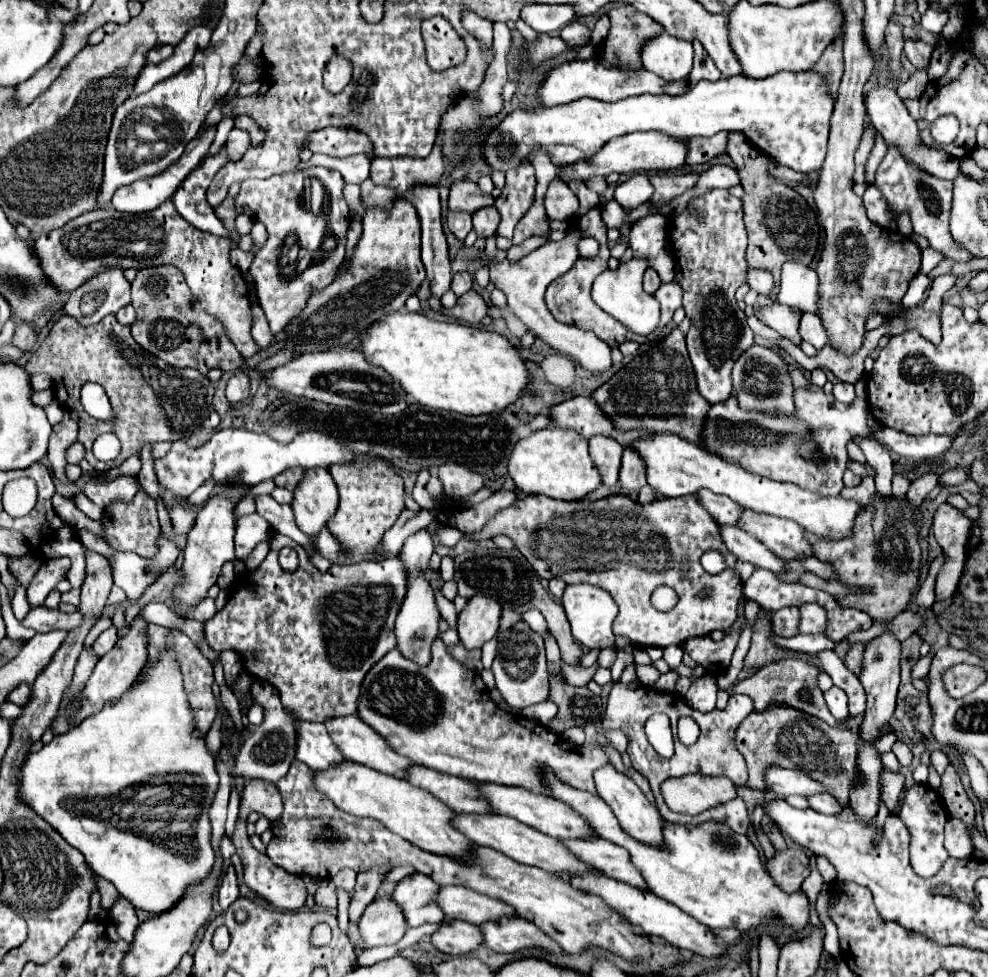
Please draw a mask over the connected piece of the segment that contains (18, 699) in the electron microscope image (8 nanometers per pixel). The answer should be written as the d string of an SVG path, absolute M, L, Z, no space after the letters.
M19 684L19 686L11 692L11 696L9 696L11 700L9 700L9 702L17 704L17 706L23 706L23 704L27 704L29 696L31 696L31 684Z

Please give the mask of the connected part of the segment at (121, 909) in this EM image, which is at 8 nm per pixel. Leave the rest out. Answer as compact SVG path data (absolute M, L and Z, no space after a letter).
M119 896L113 906L111 906L111 920L115 924L119 924L119 934L121 938L125 938L127 942L133 940L133 932L139 924L135 908L129 904L129 900L123 900L123 896Z

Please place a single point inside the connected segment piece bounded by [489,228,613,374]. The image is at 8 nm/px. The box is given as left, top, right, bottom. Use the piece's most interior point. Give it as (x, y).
(524, 283)

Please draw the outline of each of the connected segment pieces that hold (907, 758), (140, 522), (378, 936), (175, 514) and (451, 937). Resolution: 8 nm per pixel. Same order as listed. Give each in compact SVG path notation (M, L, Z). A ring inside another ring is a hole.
M897 740L897 742L893 744L893 754L897 756L897 760L899 760L903 766L911 766L911 762L913 762L913 752L911 752L911 748L909 748L905 742Z
M143 490L137 492L137 496L133 498L131 504L117 502L117 504L105 508L103 524L107 526L105 540L113 548L117 548L121 552L125 552L125 550L135 552L143 558L149 558L149 556L157 554L157 536L161 536L161 524L159 524L159 518L157 518L155 502Z
M375 898L363 912L359 920L359 934L365 942L365 948L397 944L407 930L401 908L389 898Z
M173 506L169 516L177 534L187 534L187 530L193 526L193 520L195 520L195 512L185 506Z
M461 920L441 922L437 932L431 934L431 944L443 954L459 956L481 946L481 932L475 924Z

